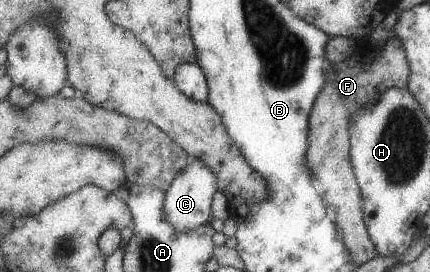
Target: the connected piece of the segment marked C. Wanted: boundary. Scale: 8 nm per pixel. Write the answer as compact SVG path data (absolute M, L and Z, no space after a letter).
M189 159L185 169L178 173L164 192L161 207L164 221L180 233L190 232L194 228L208 223L211 219L210 204L216 191L216 178L211 169L200 160Z

